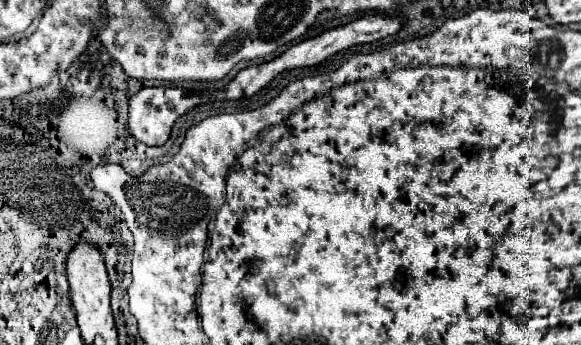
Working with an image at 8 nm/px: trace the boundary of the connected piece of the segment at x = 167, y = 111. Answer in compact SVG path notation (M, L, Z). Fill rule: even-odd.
M160 86L160 88L142 88L138 94L134 94L130 98L130 108L128 108L128 128L130 134L148 144L148 146L162 146L168 138L170 138L170 130L172 124L178 116L182 116L184 112L188 112L190 108L206 102L210 98L210 94L189 94L188 90L180 86Z

